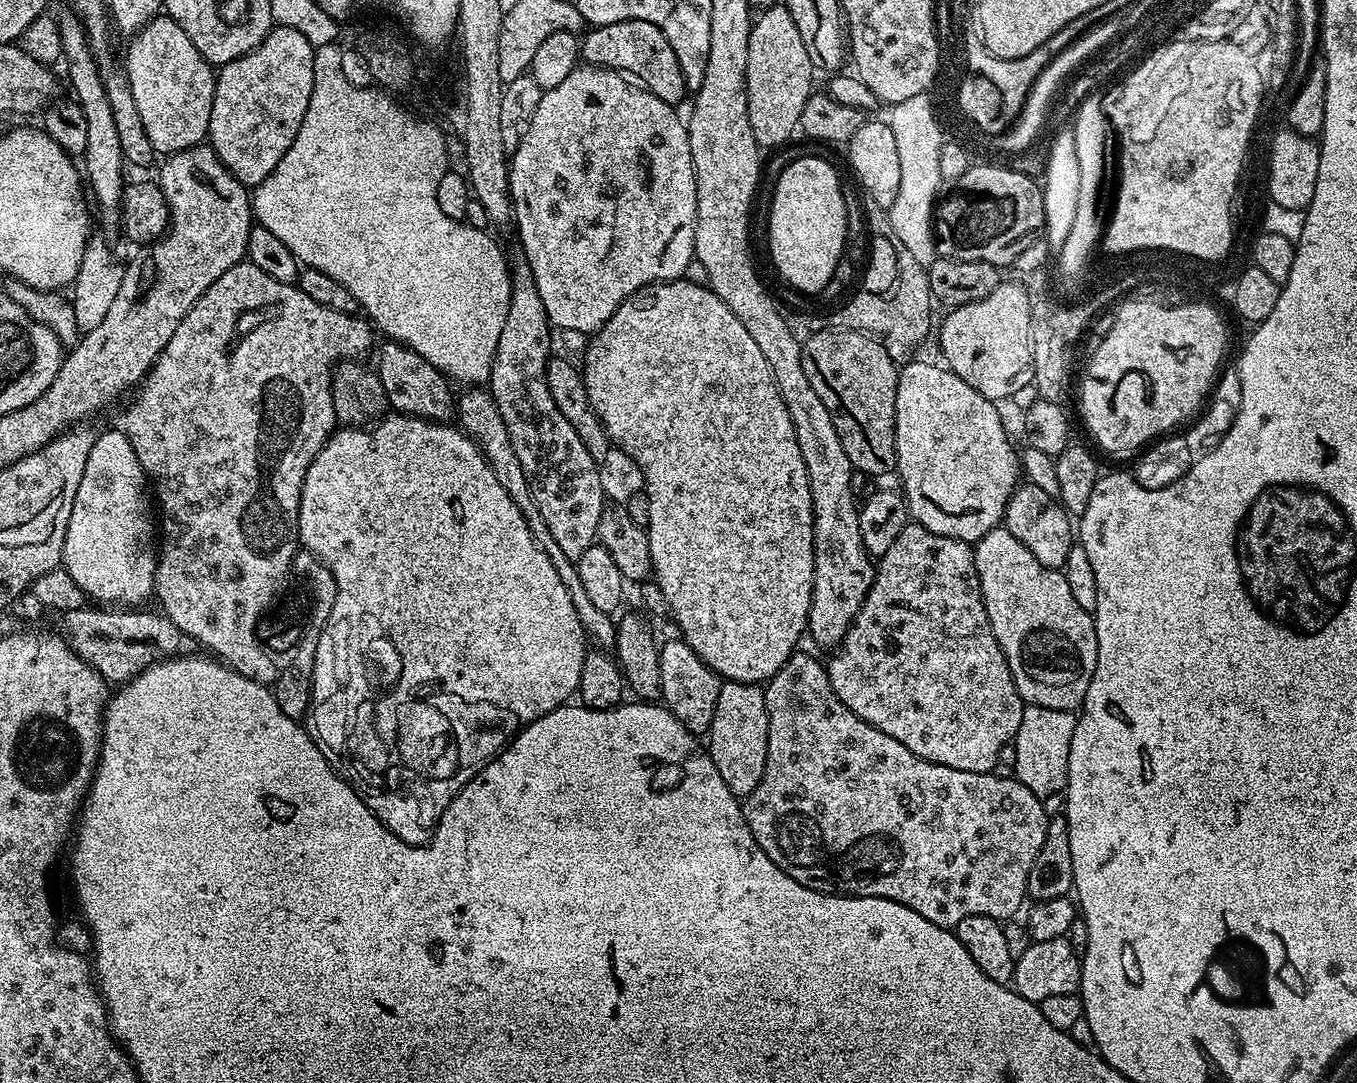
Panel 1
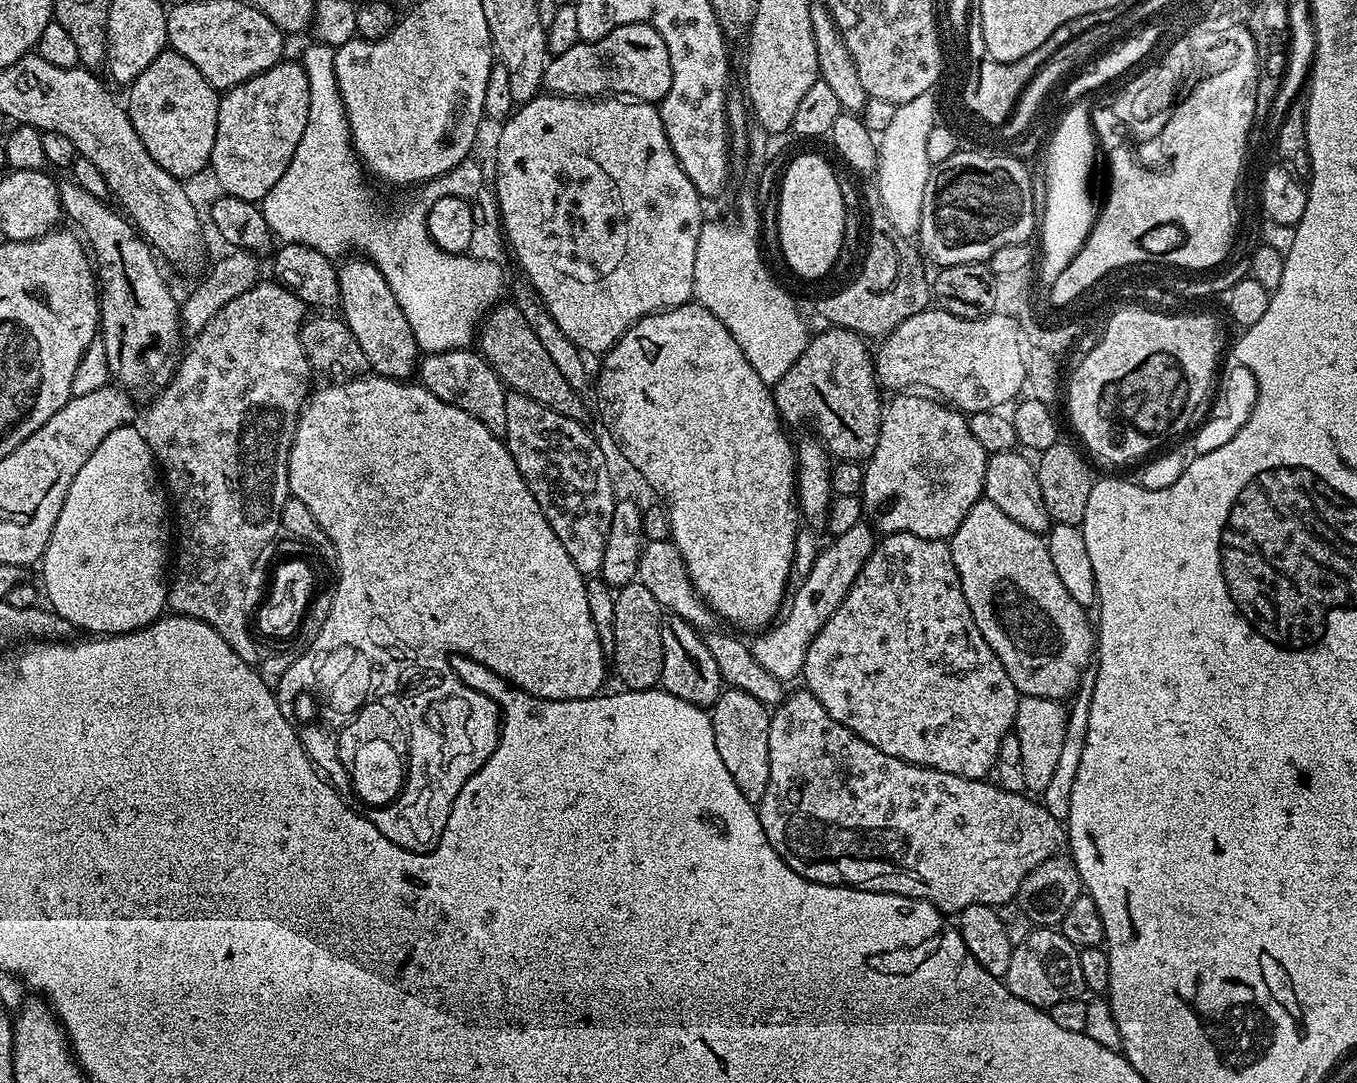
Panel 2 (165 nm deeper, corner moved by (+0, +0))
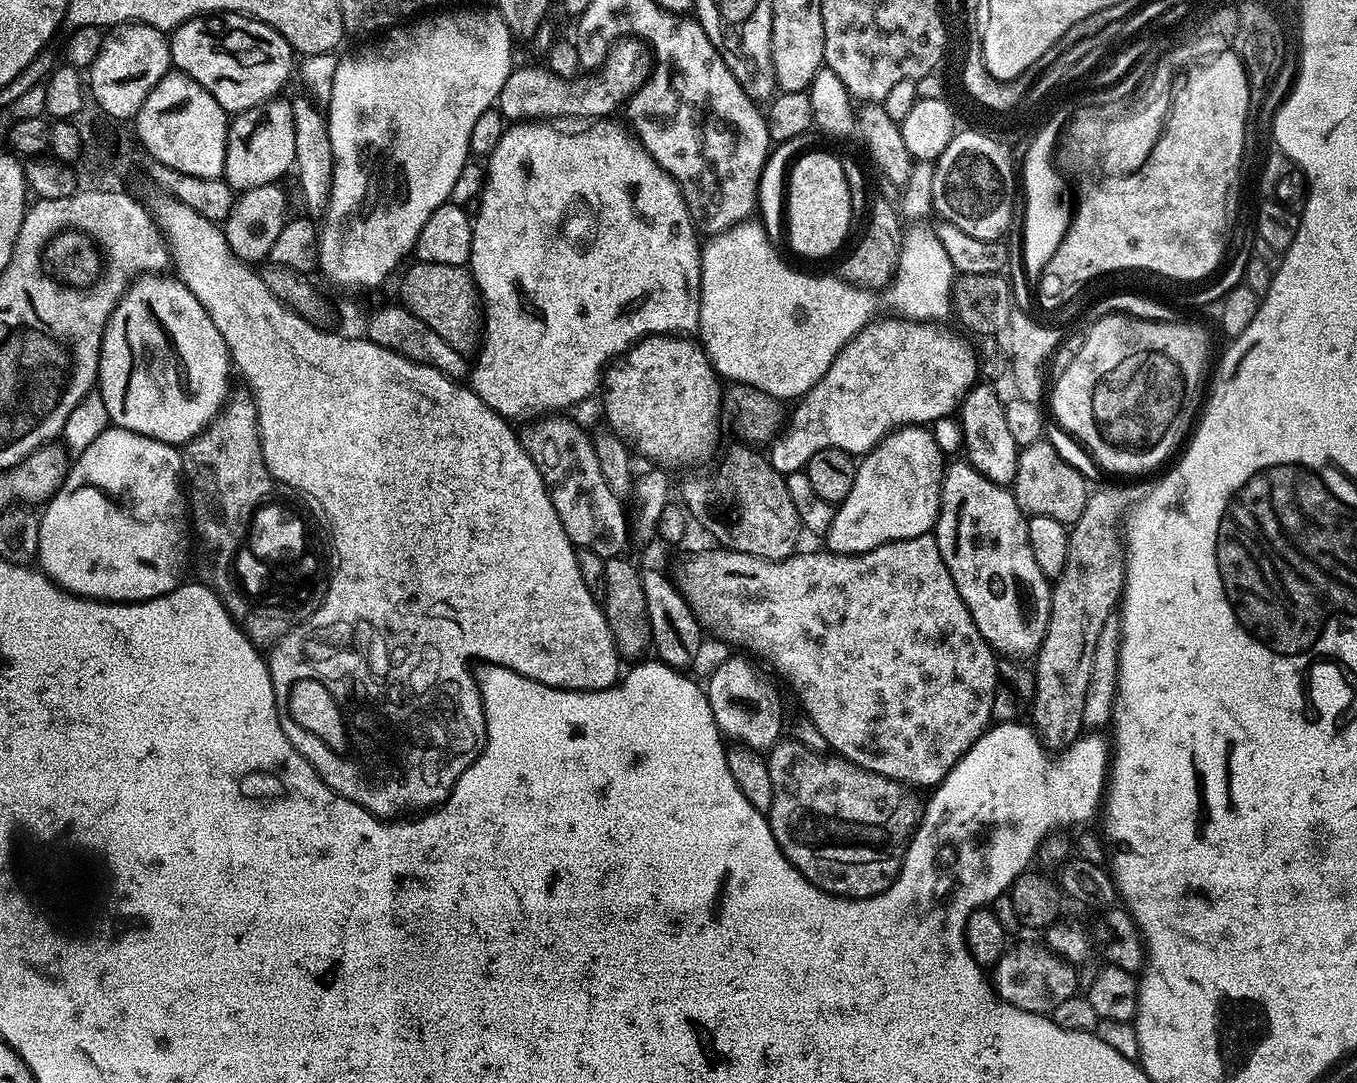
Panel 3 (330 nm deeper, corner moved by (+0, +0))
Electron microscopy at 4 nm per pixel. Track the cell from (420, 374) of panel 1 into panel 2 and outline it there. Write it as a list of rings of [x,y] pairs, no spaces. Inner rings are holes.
[[[366,258],[356,259],[360,260],[350,260],[337,269],[342,318],[350,326],[351,333],[366,356],[369,369],[375,375],[392,379],[411,379],[420,360],[413,330],[381,271]]]

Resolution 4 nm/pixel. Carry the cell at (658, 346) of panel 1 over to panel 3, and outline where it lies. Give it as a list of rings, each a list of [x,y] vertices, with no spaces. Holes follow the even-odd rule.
[[[680,334],[646,336],[607,365],[602,376],[603,419],[620,439],[636,443],[653,465],[684,468],[710,459],[720,440],[720,407],[726,404],[720,384],[708,353],[695,339]]]

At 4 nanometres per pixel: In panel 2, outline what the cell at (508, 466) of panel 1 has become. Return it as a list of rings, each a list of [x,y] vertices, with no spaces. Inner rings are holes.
[[[459,348],[427,353],[419,361],[418,380],[430,394],[458,406],[458,410],[466,410],[470,418],[478,418],[495,436],[506,437],[506,385],[479,351]]]

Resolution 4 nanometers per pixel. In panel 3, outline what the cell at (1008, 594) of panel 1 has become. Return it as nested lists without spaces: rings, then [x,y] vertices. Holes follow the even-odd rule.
[[[967,459],[956,461],[957,464],[949,463],[944,469],[944,485],[940,487],[940,517],[934,529],[942,562],[946,562],[946,570],[950,570],[950,578],[954,578],[954,586],[958,586],[958,594],[962,602],[966,602],[974,618],[974,626],[978,626],[984,641],[997,653],[1005,652],[1003,655],[1008,658],[1035,657],[1047,636],[1053,585],[1042,574],[1034,558],[1034,550],[1030,548],[1028,517],[1005,485],[987,480]]]

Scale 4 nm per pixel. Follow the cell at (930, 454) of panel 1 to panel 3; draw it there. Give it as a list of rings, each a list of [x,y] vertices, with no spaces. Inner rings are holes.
[[[905,426],[889,432],[857,463],[850,494],[835,509],[833,524],[827,532],[827,551],[838,552],[841,556],[858,556],[895,540],[929,535],[940,517],[940,487],[944,485],[945,467],[946,456],[927,427]]]

